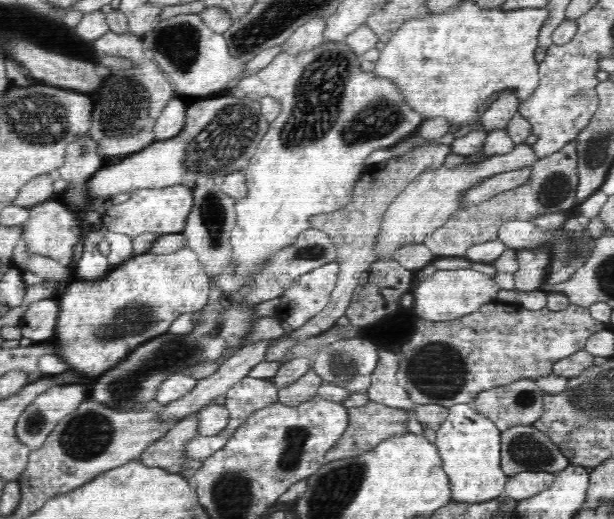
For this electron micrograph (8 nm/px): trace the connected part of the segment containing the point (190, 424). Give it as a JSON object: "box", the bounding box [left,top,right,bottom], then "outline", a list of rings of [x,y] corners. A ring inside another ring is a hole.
{"box":[138,412,199,477],"outline":[[[199,412],[190,413],[179,420],[161,439],[151,443],[138,459],[147,467],[160,467],[175,476],[187,477],[189,468],[185,463],[191,459],[185,454],[185,447],[198,434],[198,415]]]}

